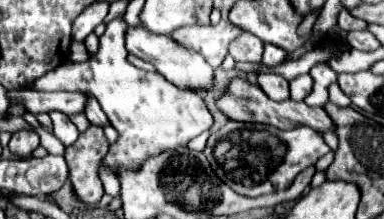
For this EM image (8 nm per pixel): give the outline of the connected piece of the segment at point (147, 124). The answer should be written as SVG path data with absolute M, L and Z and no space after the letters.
M123 17L113 19L107 25L105 35L101 35L101 45L93 59L83 63L65 61L57 69L39 77L31 87L41 91L85 91L97 97L109 123L119 133L117 141L109 145L107 157L101 161L101 165L109 167L113 173L117 173L121 167L139 169L145 159L155 157L157 153L185 147L193 137L201 135L213 125L213 117L199 93L179 89L165 81L165 77L159 73L141 71L127 61L125 31L127 25Z

